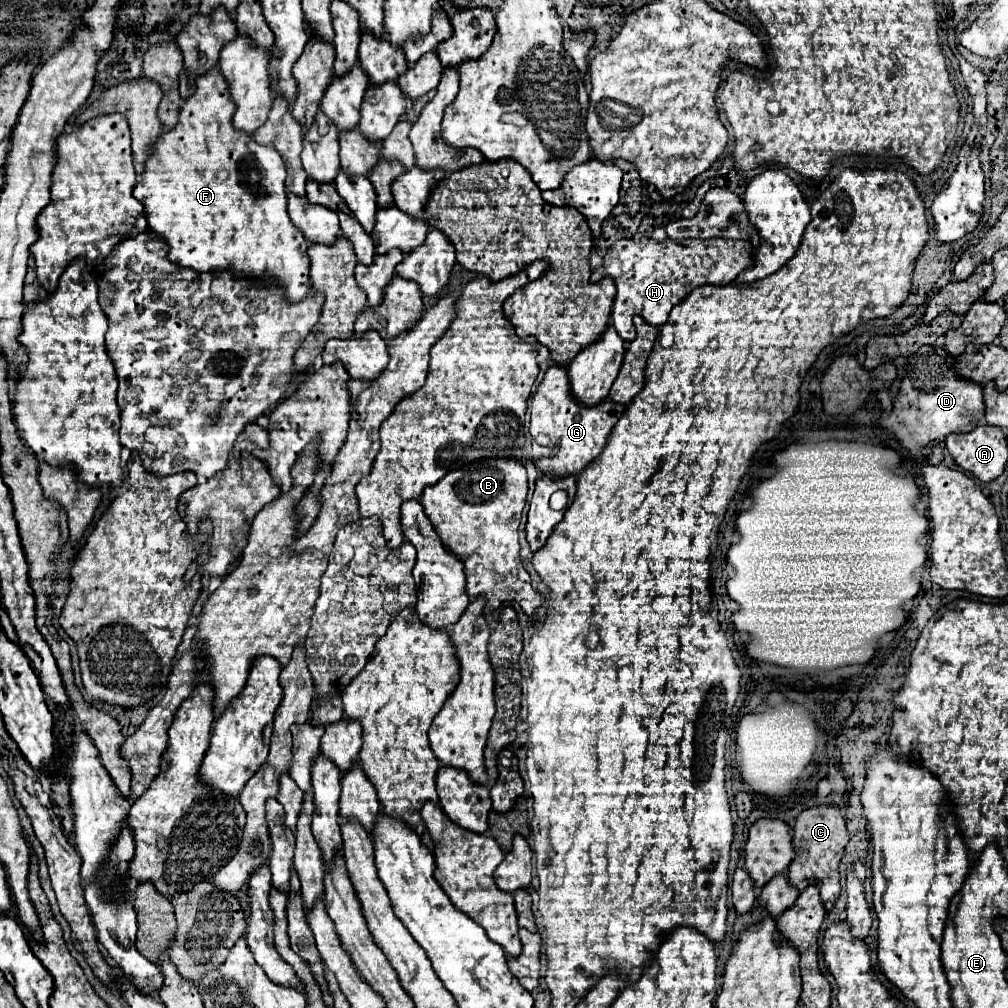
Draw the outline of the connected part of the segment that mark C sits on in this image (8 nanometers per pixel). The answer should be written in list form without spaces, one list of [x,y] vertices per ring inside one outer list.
[[[819,805],[803,811],[797,817],[797,823],[793,827],[793,847],[795,847],[795,859],[789,865],[787,879],[789,883],[803,891],[807,885],[817,885],[821,891],[821,901],[835,903],[841,893],[839,883],[839,863],[845,853],[845,845],[849,843],[849,831],[845,827],[845,819],[839,813],[839,807],[835,805]]]

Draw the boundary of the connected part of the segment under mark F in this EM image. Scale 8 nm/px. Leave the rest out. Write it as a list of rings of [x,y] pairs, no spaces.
[[[219,67],[199,75],[197,89],[185,99],[177,125],[157,137],[143,165],[143,173],[137,177],[133,197],[145,205],[149,229],[169,243],[169,259],[179,267],[189,267],[199,273],[233,271],[257,279],[273,279],[287,291],[289,301],[297,303],[309,291],[309,257],[307,239],[287,215],[287,171],[283,159],[273,147],[259,145],[253,135],[237,131],[233,127],[233,115],[235,103],[229,97],[229,87]]]

